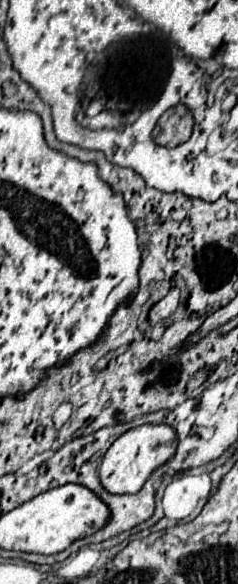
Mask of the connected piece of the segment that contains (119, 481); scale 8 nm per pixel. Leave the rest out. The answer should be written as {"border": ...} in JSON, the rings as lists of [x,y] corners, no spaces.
{"border":[[[138,425],[128,429],[124,435],[120,435],[112,447],[106,451],[102,463],[100,463],[100,481],[108,493],[124,495],[124,493],[138,493],[146,479],[164,463],[168,463],[178,449],[178,435],[170,425]]]}

